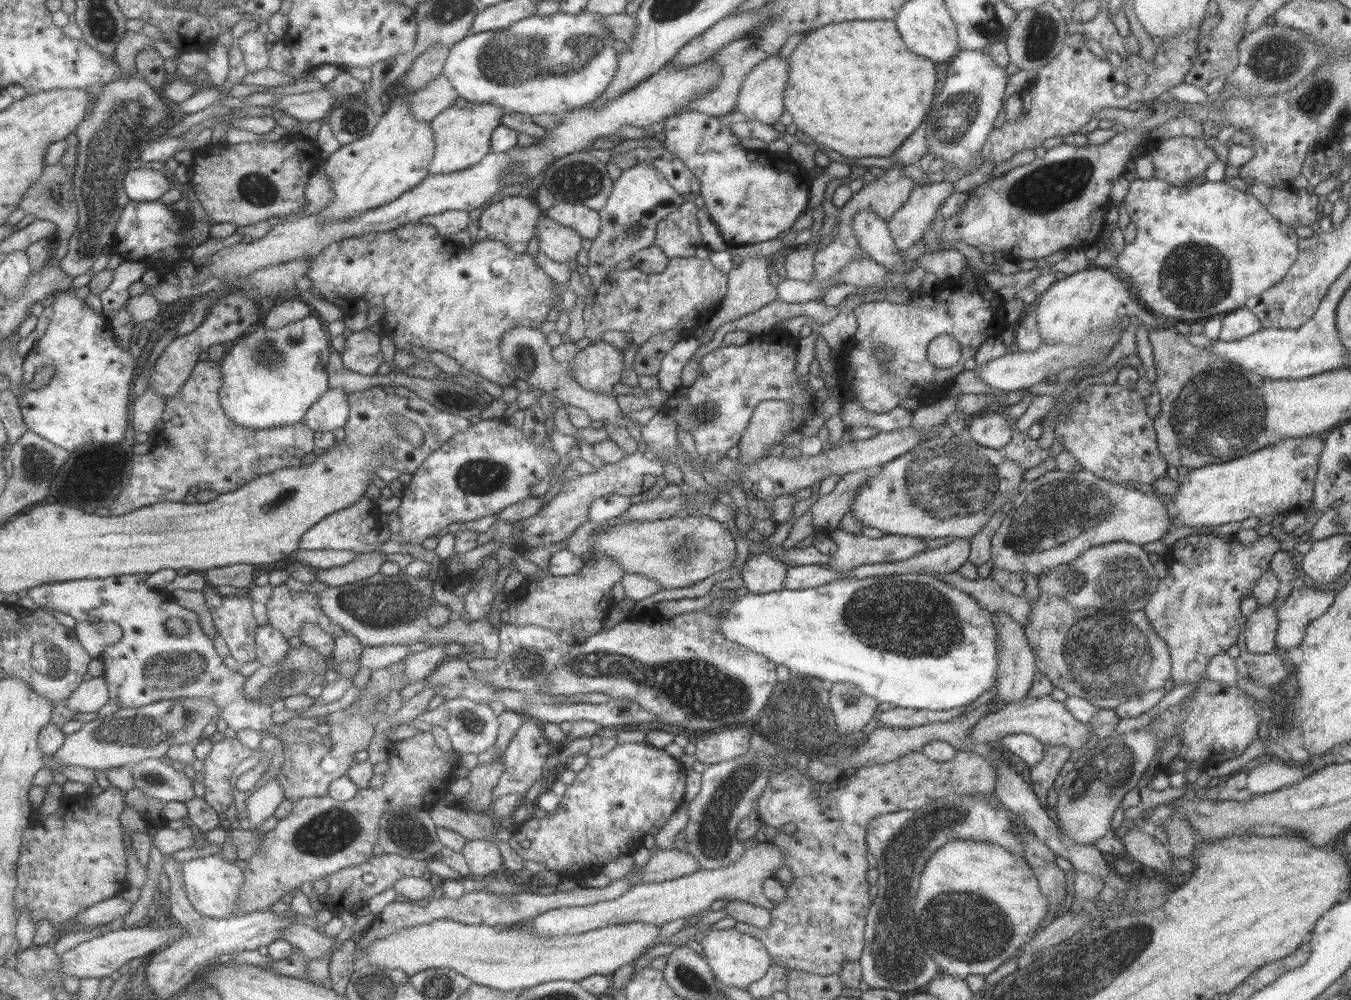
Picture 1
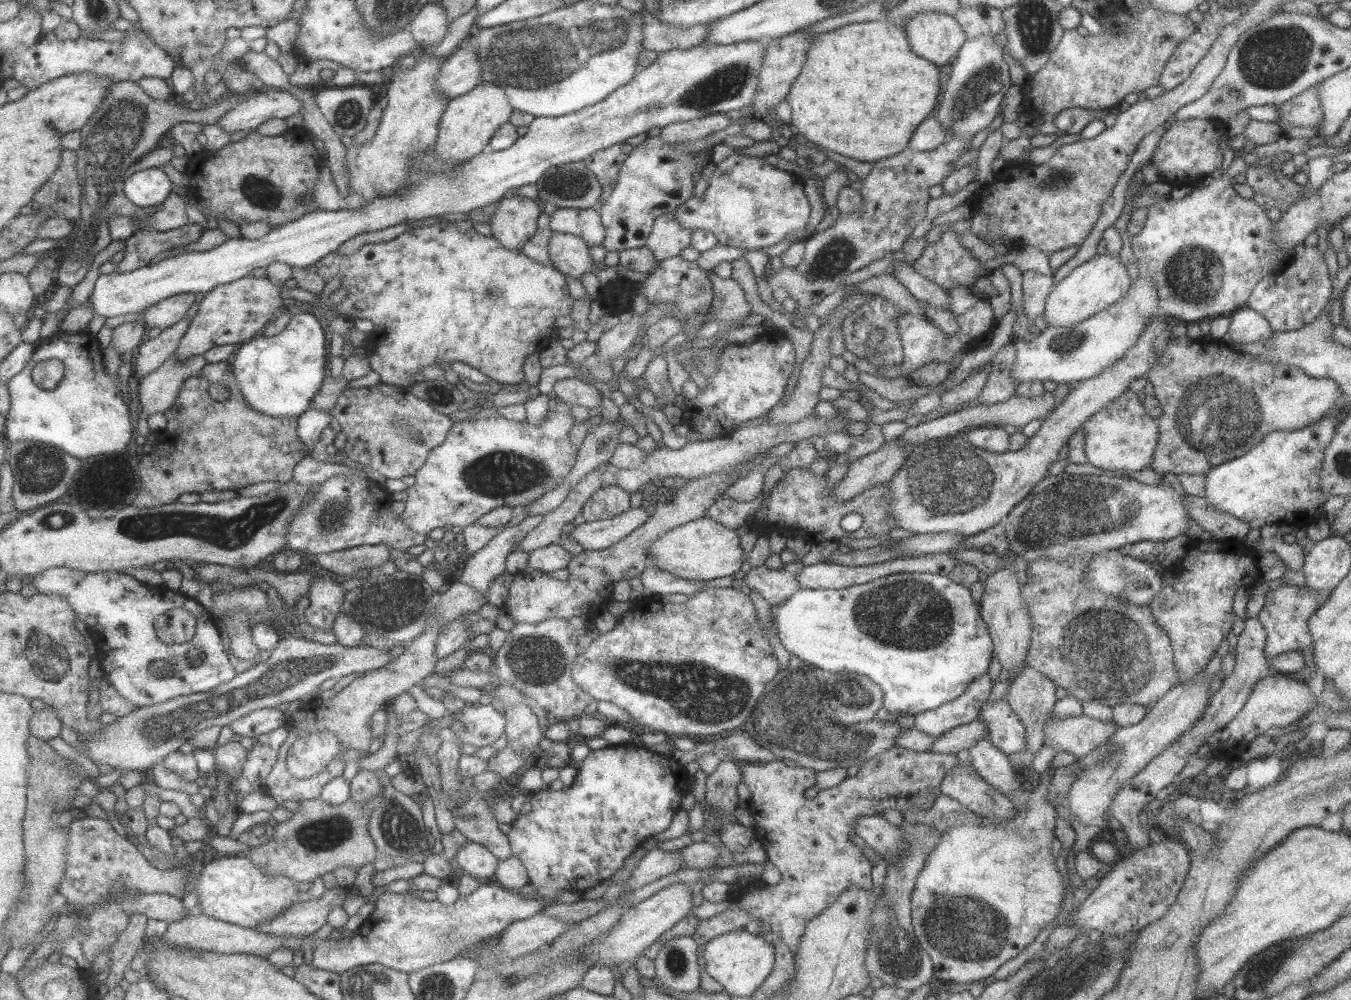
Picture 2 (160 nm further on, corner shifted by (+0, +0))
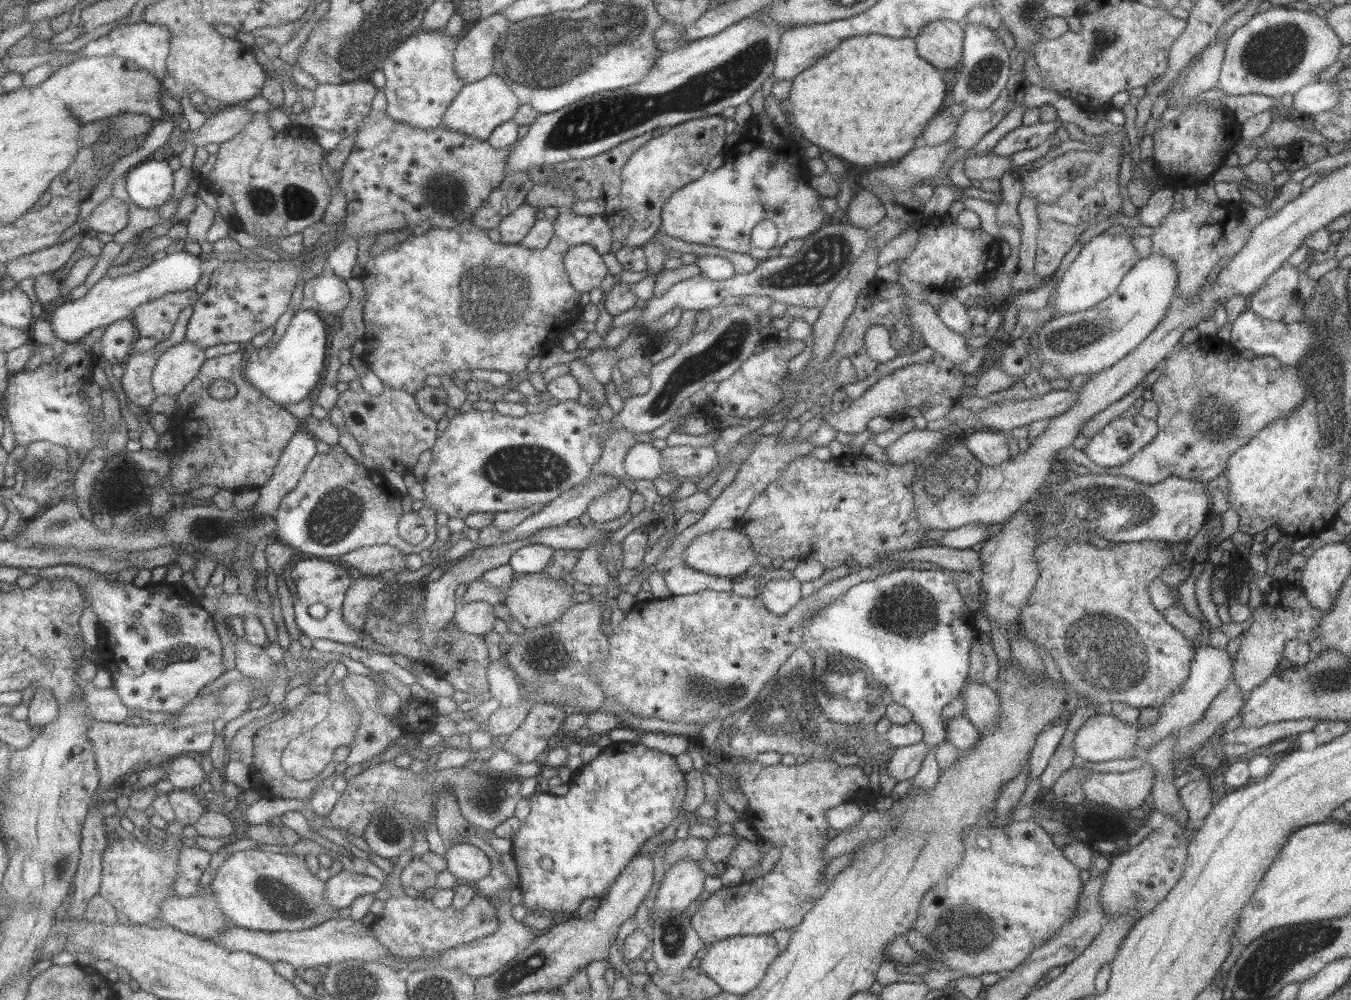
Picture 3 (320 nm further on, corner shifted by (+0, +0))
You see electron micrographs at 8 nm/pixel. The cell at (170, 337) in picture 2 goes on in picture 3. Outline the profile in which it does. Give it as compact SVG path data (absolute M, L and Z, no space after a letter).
M153 348L144 354L133 354L123 365L124 373L120 378L122 388L128 402L137 405L138 409L151 406L158 398L154 389L154 370L160 358Z

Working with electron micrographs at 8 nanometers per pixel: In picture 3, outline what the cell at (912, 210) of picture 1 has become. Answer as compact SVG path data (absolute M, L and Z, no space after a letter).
M996 154L977 155L967 157L964 162L964 174L973 183L991 178L1001 178L1005 172L1013 170L1011 157Z

